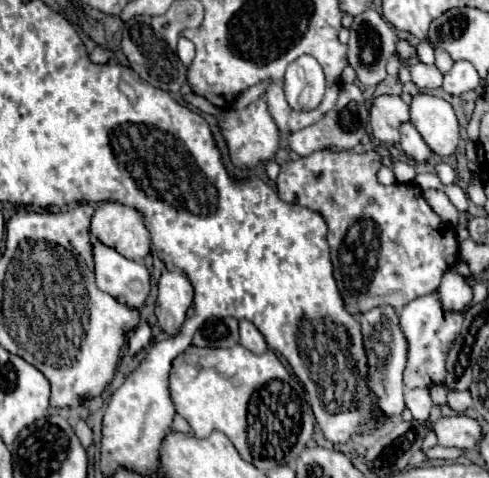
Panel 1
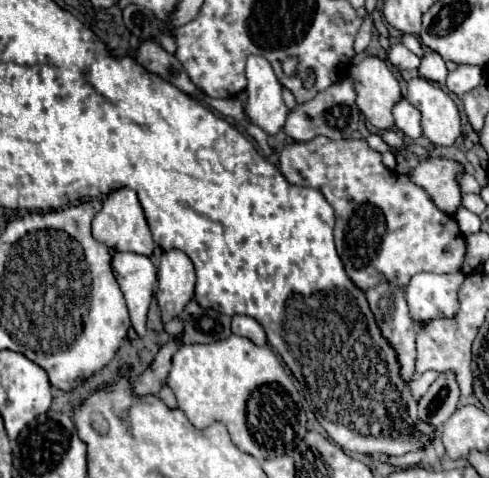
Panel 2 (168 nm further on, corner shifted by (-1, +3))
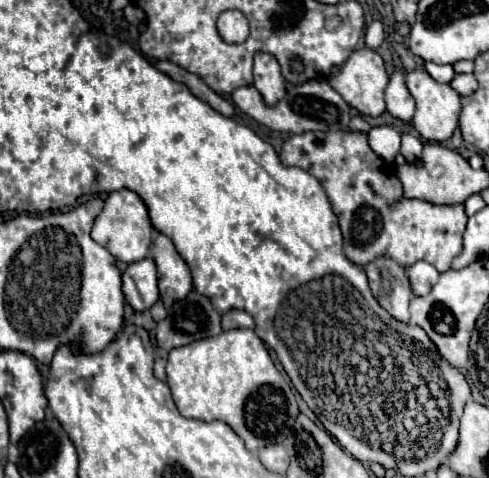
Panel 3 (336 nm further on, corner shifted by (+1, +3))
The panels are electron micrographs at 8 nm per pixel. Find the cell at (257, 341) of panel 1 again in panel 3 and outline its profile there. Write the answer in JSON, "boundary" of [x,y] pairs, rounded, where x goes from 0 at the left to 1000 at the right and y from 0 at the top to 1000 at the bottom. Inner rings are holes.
{"boundary":[[[470,646],[466,655],[454,659],[454,688],[474,688],[474,684],[519,684],[519,672],[503,651]]]}

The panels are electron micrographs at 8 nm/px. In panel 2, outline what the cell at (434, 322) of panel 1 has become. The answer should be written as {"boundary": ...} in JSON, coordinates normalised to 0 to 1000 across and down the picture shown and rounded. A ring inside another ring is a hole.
{"boundary":[[[941,567],[920,575],[855,571],[830,600],[830,630],[838,663],[851,676],[875,676],[888,667],[924,667],[937,655],[937,605],[949,592]]]}

